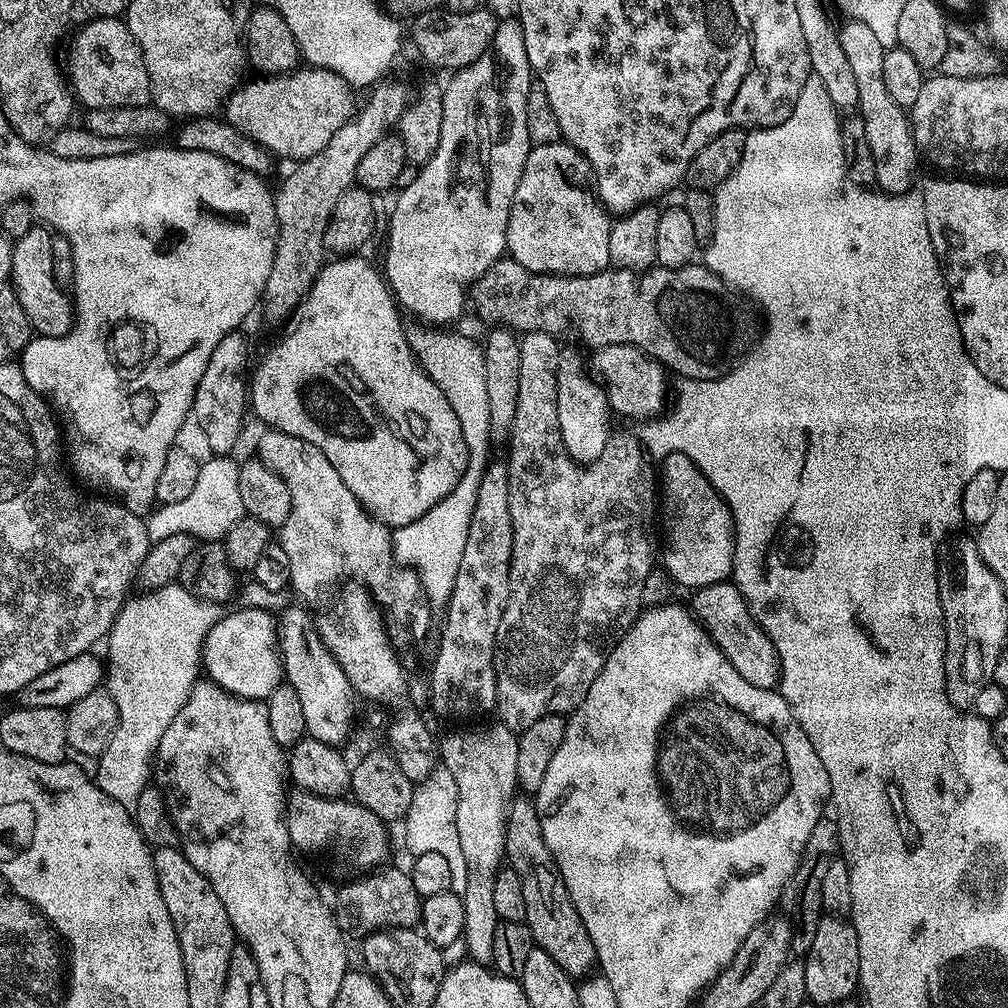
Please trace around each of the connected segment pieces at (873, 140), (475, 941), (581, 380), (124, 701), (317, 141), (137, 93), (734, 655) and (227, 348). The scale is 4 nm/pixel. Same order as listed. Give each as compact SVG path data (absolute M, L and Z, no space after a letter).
M849 19L846 24L840 28L840 41L842 48L846 50L846 62L850 62L854 78L858 82L858 115L866 122L866 138L870 142L870 154L874 158L875 187L889 196L901 196L913 191L912 171L916 168L916 156L918 157L916 142L912 138L910 116L905 109L898 106L898 102L894 102L894 98L890 98L886 91L886 82L882 82L882 58L886 51L884 46L862 22Z
M493 722L472 730L450 733L440 742L442 766L450 770L458 787L458 842L462 842L462 858L466 858L466 890L464 902L464 934L467 959L488 966L494 954L494 930L500 923L495 913L493 891L495 876L505 859L506 818L517 793L517 733L506 725Z
M561 347L556 377L558 378L558 426L562 434L562 442L569 456L577 463L592 463L606 448L610 435L607 391L595 379L592 381L584 373L584 358L576 348Z
M153 588L137 600L129 599L116 613L116 620L106 637L106 687L118 706L120 725L114 730L104 753L95 761L94 779L98 787L123 808L135 809L144 788L150 784L150 767L166 726L182 710L190 690L201 675L204 643L210 630L220 621L221 605L211 600L164 600L164 591Z
M300 66L295 70L290 72L285 72L283 74L268 74L263 78L256 78L260 80L249 79L247 82L241 83L240 87L228 97L226 101L226 109L228 108L228 113L226 113L226 119L229 124L238 129L242 134L246 134L254 142L258 142L263 148L267 148L269 153L273 157L276 156L289 156L292 159L292 162L299 162L310 158L314 154L318 154L318 150L322 150L322 146L326 146L326 142L330 142L330 138L334 138L334 134L338 131L345 122L352 119L354 113L358 108L358 100L355 100L352 95L354 95L354 89L352 85L347 84L341 76L334 74L330 70L325 68L314 68L311 66Z
M104 16L101 20L92 20L83 25L75 36L70 84L75 99L79 103L81 100L85 109L142 106L151 101L152 87L144 55L123 19Z
M723 580L695 589L693 596L696 597L690 603L691 609L734 670L738 670L738 674L742 674L750 686L775 689L780 682L780 655L776 652L774 642L770 642L768 635L750 614L736 583Z
M237 330L226 334L222 342L214 346L214 354L210 354L210 362L206 362L206 370L202 370L202 378L194 394L191 415L194 420L196 416L196 424L208 443L208 452L212 454L232 452L230 450L240 436L240 423L244 420L244 408L246 412L246 401L250 396L248 340L242 333Z

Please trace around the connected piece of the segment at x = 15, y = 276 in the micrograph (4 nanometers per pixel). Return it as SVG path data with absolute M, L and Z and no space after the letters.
M34 226L26 234L15 237L12 250L11 287L16 289L18 302L22 302L22 310L26 310L26 318L30 318L33 333L41 336L62 336L72 327L74 305L69 293L54 282L54 262L50 262L50 242L53 233L44 226Z

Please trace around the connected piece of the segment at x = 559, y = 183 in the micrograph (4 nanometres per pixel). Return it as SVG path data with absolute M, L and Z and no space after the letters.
M566 142L537 144L528 152L522 178L518 178L518 190L510 206L510 218L506 226L507 255L518 261L526 270L553 276L589 276L605 271L612 264L610 258L610 230L613 221L606 215L599 199L590 187L588 161L580 151Z

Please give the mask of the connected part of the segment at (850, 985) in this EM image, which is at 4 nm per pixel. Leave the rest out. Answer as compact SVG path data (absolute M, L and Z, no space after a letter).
M831 914L825 915L818 922L818 930L814 930L814 942L810 942L810 950L803 953L806 970L806 997L816 1004L840 1004L852 995L857 995L860 987L860 959L858 958L858 934L854 926L847 920Z

